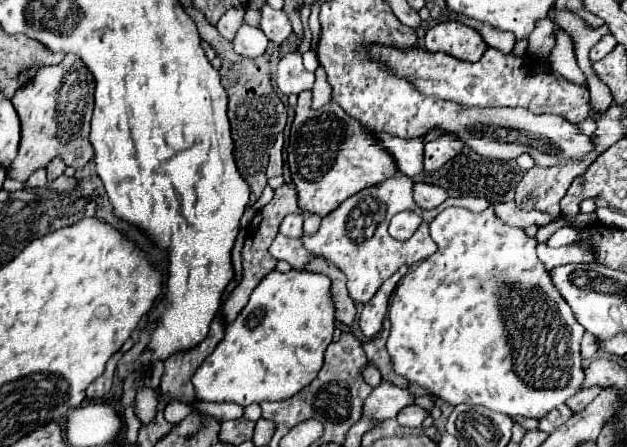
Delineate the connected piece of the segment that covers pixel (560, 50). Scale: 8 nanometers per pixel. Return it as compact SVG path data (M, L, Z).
M559 30L557 33L556 44L550 54L549 61L552 70L572 82L586 86L586 78L577 65L571 39L563 30Z

